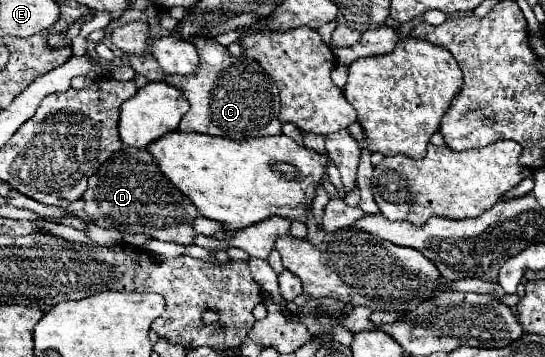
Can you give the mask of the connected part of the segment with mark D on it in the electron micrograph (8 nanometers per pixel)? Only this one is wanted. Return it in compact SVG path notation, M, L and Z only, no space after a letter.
M122 147L116 151L94 177L88 181L88 189L82 197L86 201L84 211L96 221L96 225L106 229L116 229L120 233L144 233L152 239L180 243L180 245L194 245L194 237L198 235L192 227L192 221L200 215L194 203L182 195L158 169L152 155L146 149L134 149L134 147Z

